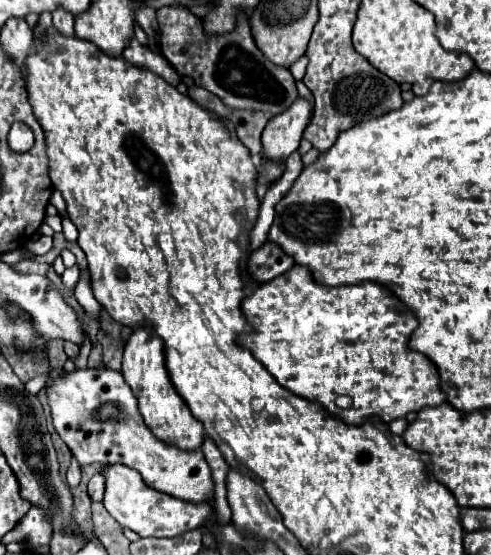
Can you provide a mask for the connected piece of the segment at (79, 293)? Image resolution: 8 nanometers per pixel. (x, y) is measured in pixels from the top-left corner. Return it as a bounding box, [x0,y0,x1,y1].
[75,269,101,321]

